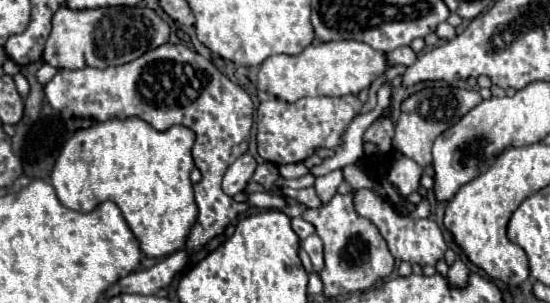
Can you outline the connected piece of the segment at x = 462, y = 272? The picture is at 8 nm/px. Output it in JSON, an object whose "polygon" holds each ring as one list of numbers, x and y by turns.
{"polygon":[[457,257,457,261,449,267,449,281,453,283,453,285,457,285,457,287,465,287,467,285,467,277,469,277,469,269,467,269,467,265]]}

